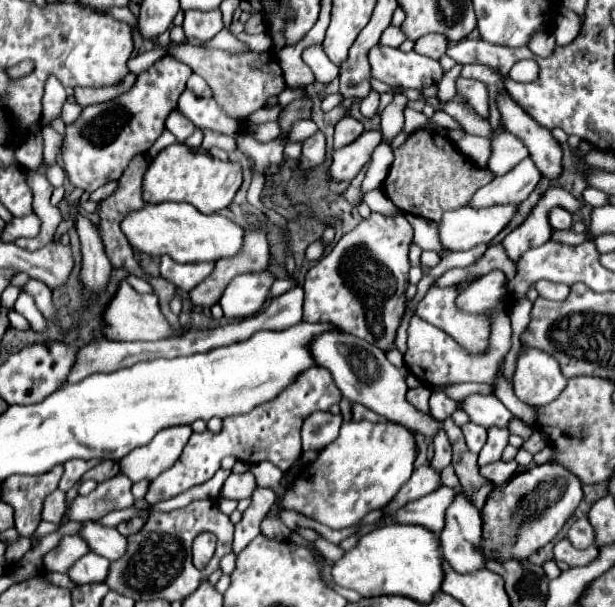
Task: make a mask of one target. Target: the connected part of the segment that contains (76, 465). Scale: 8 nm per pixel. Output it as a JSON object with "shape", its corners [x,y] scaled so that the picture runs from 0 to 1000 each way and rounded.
{"shape":[[[114,756],[104,763],[104,783],[98,789],[98,806],[101,809],[111,809],[114,802],[124,799],[124,792],[156,766],[159,759],[156,756],[146,756],[146,759],[137,759],[137,756]]]}

